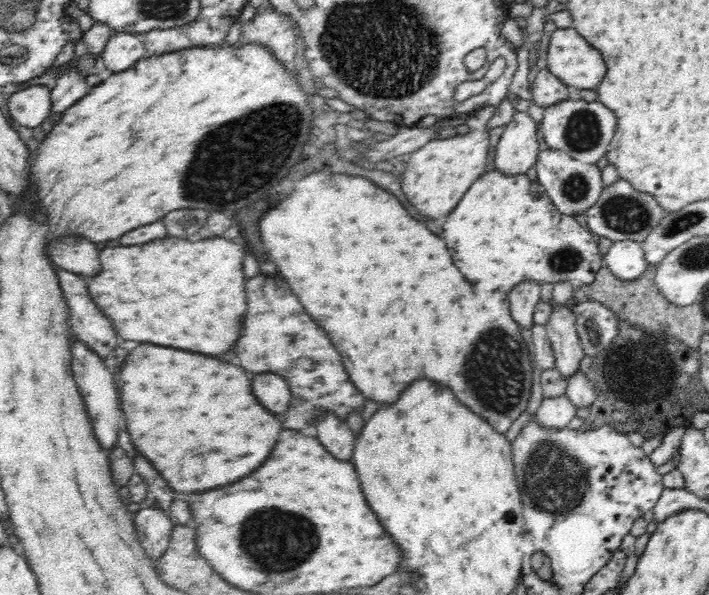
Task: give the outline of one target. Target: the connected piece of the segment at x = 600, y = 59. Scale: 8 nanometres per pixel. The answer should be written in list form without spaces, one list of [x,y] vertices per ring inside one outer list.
[[[573,26],[570,28],[558,28],[551,36],[548,48],[548,67],[569,87],[580,90],[597,90],[607,80],[608,63],[606,55],[600,47],[590,43]]]

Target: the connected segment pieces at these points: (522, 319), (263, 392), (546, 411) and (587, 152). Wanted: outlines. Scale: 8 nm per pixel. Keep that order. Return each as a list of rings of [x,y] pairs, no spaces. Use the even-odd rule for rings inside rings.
[[[522,280],[509,292],[513,316],[522,324],[522,328],[530,328],[534,324],[534,310],[542,297],[541,284],[538,280]]]
[[[260,372],[254,376],[256,392],[260,392],[260,400],[268,404],[268,408],[276,408],[276,412],[284,412],[293,402],[292,389],[288,377],[276,372]]]
[[[562,393],[556,396],[545,397],[537,412],[545,426],[562,428],[562,426],[568,425],[576,416],[577,407],[568,393]]]
[[[564,99],[545,107],[543,119],[539,123],[548,148],[566,151],[568,155],[587,163],[596,163],[610,149],[610,144],[618,130],[618,115],[602,99],[588,102]]]

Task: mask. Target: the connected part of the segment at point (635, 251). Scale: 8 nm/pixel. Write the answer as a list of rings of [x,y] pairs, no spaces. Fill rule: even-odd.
[[[637,240],[614,241],[604,256],[604,261],[618,277],[625,280],[634,280],[652,269],[642,241]]]

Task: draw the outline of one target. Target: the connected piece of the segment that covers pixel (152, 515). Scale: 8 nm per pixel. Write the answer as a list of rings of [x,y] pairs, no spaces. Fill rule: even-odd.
[[[146,506],[133,514],[133,521],[146,553],[154,559],[162,556],[175,525],[169,511],[158,506]]]

